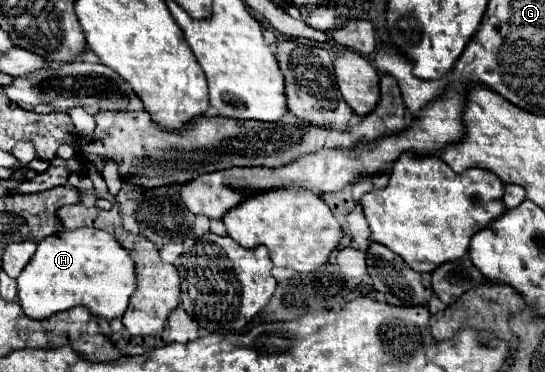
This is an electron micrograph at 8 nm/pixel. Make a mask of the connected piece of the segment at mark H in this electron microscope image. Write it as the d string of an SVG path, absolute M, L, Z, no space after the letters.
M81 227L49 235L37 243L35 257L17 279L19 303L33 319L47 319L75 305L85 305L95 317L107 321L123 317L131 295L137 289L137 273L131 253L109 233Z

